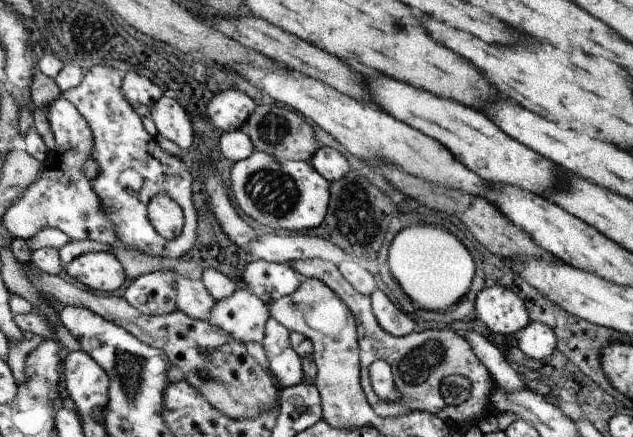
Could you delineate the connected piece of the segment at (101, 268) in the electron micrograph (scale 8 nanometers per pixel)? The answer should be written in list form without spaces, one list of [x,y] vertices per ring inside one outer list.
[[[91,252],[76,257],[64,269],[63,275],[82,287],[85,285],[92,291],[104,291],[104,293],[112,293],[120,289],[127,279],[126,269],[121,261],[114,254],[103,252]]]

